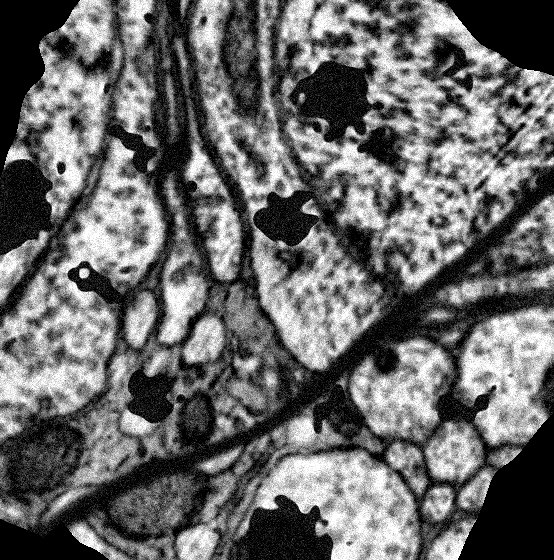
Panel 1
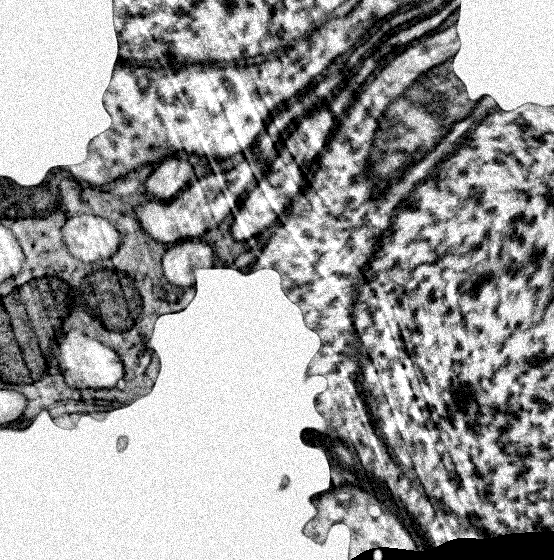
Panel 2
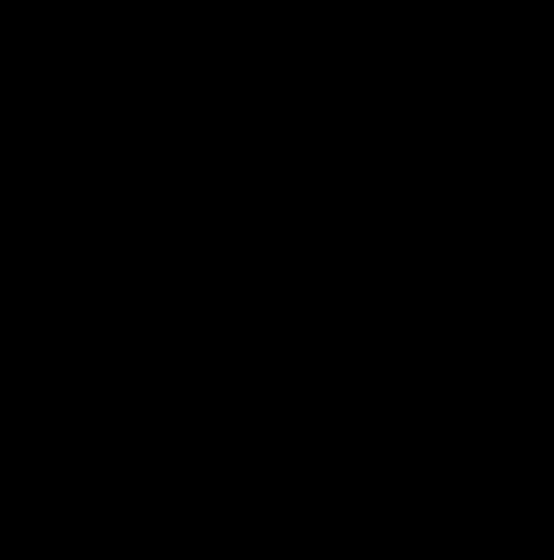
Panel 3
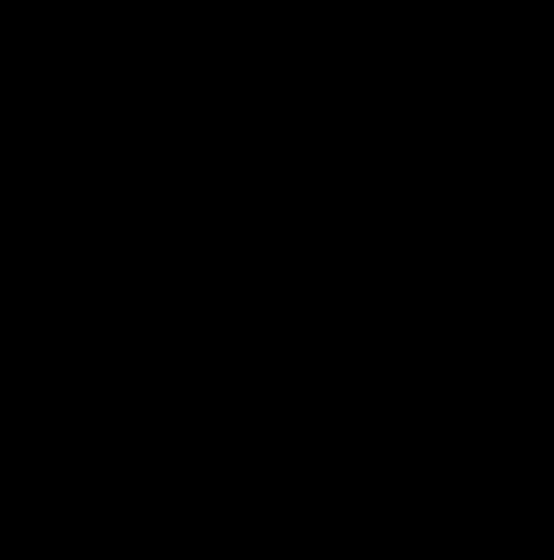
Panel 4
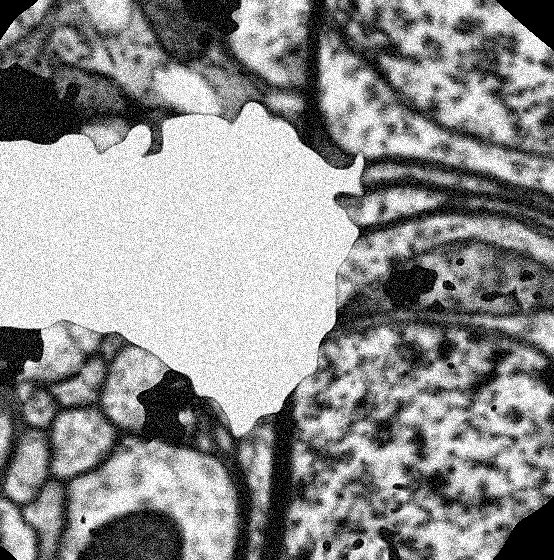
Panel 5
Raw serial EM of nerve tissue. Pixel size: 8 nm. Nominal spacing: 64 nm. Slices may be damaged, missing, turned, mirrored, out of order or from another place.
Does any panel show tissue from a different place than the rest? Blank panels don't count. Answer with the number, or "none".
none

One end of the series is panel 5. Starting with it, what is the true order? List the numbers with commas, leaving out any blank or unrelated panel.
5, 2, 1

